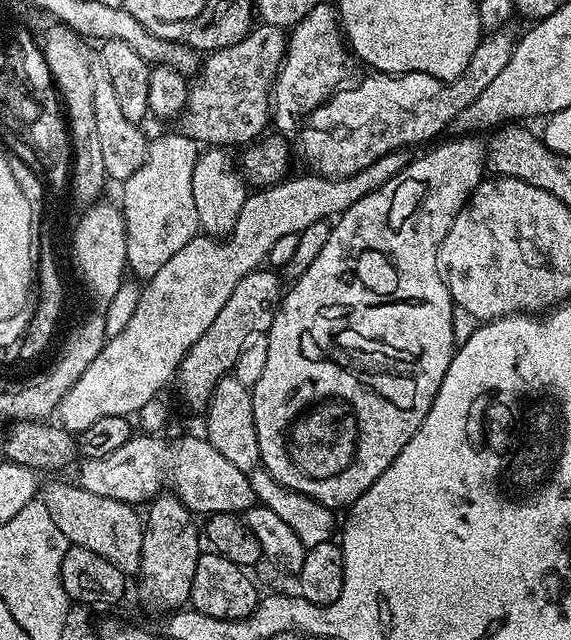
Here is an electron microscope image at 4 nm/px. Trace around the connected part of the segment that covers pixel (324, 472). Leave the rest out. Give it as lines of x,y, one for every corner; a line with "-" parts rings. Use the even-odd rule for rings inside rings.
478,137
456,138
458,139
440,147
431,146
427,155
422,155
419,159
413,158
399,175
392,177
392,181
368,193
368,197
360,197
356,205
348,208
343,215
337,216
336,222
330,228
328,241
324,241
324,249
316,253
316,261
312,261
312,265
308,265
308,269
304,269
304,273
293,280
291,287
289,284
270,330
266,332
268,358
264,373
250,392
252,417
256,421
256,441
260,441
261,466
280,485
298,494
307,495
328,508
349,508
351,503
355,503
371,487
376,477
380,477
380,473
384,473
384,469
388,469
388,465
392,465
392,461
400,457
400,449
404,449
404,445
412,441
424,417
428,417
432,401
440,389
440,381
444,381
448,365
454,356
456,308
454,298
451,297
448,285
442,280
442,273
438,269
438,250
448,229
452,229
456,213
460,213
462,206
470,200
470,194
483,182
482,171
484,172
486,162
483,140
478,140

